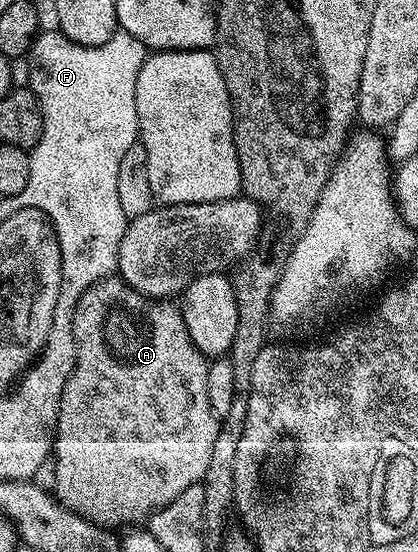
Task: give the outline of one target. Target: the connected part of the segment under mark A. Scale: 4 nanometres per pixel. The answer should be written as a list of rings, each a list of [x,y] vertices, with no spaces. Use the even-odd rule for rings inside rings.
[[[110,275],[102,281],[96,281],[79,299],[73,312],[73,342],[77,345],[77,362],[63,387],[63,395],[57,412],[55,440],[51,445],[51,453],[57,462],[53,465],[52,492],[65,509],[85,517],[93,524],[102,527],[125,525],[133,527],[138,523],[148,522],[150,515],[162,509],[171,499],[179,499],[183,491],[192,485],[200,485],[205,480],[207,463],[211,463],[211,451],[215,447],[215,439],[219,432],[219,418],[211,411],[211,403],[207,403],[207,371],[209,361],[191,343],[191,335],[183,323],[180,308],[169,299],[146,299],[136,293],[120,276]]]

